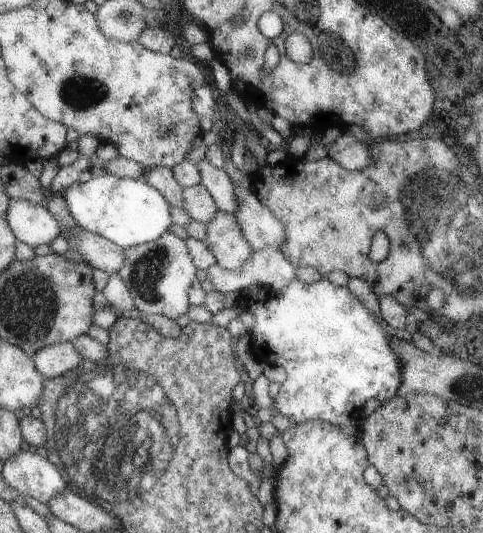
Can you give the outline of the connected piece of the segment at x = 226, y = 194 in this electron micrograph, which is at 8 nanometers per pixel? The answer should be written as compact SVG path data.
M205 158L198 160L194 164L196 168L199 168L199 184L210 193L217 210L233 214L235 209L233 184L228 178L224 166L216 168Z

